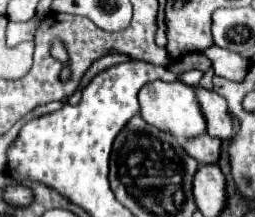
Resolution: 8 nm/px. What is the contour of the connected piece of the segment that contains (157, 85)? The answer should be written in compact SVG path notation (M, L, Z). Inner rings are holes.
M153 81L153 83L147 83L147 87L143 87L139 91L139 103L141 103L141 117L149 125L153 125L159 131L165 131L177 139L191 139L191 137L199 137L199 135L207 133L207 123L205 123L205 117L199 107L199 101L195 97L193 87L187 87L179 81L175 81L175 83Z

